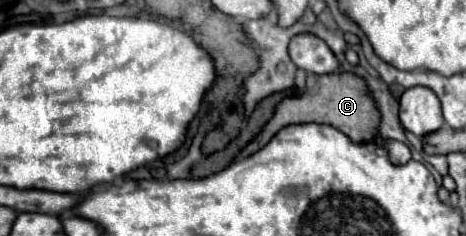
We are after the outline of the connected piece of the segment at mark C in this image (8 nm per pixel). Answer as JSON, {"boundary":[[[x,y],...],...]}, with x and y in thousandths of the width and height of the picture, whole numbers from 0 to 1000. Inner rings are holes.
{"boundary":[[[708,309],[708,318],[661,318],[657,394],[644,411],[609,419],[597,453],[588,496],[575,513],[575,530],[562,547],[562,564],[532,606],[511,674],[536,665],[554,631],[562,631],[605,538],[635,530],[635,521],[695,521],[730,547],[742,564],[755,597],[803,597],[811,572],[815,530],[815,470],[807,453],[807,428],[785,360],[785,343],[760,309]]]}

